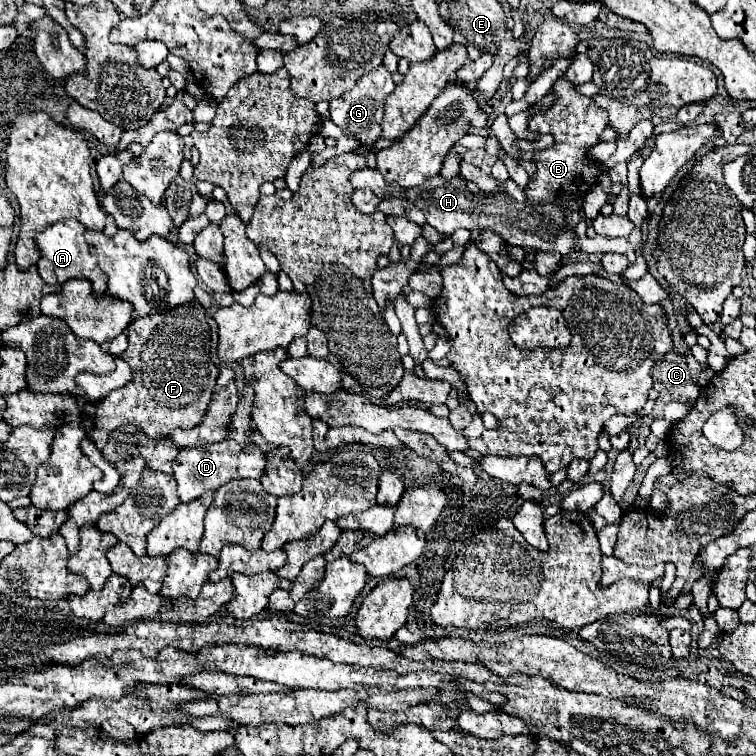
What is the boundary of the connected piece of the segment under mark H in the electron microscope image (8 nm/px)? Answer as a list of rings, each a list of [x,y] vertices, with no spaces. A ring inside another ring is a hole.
[[[654,137],[648,139],[646,143],[646,149],[642,151],[642,155],[638,159],[632,159],[628,161],[628,189],[630,189],[630,209],[628,209],[628,219],[634,223],[634,229],[632,234],[626,238],[607,238],[596,235],[594,239],[580,239],[570,227],[566,227],[566,223],[562,221],[560,217],[560,211],[556,207],[550,207],[550,205],[544,205],[544,207],[538,207],[538,205],[532,205],[532,203],[518,203],[514,201],[510,195],[506,193],[472,193],[460,177],[454,177],[454,179],[442,179],[440,175],[432,177],[428,181],[428,185],[422,185],[422,187],[416,187],[416,189],[408,189],[408,191],[400,191],[400,187],[396,185],[386,185],[380,171],[376,169],[360,169],[360,171],[354,171],[350,175],[350,183],[354,189],[370,189],[374,191],[374,195],[378,197],[384,197],[384,195],[404,195],[406,199],[412,199],[414,203],[422,205],[424,209],[424,215],[426,215],[426,221],[430,225],[434,225],[440,233],[444,235],[452,235],[458,227],[464,227],[468,231],[474,231],[474,229],[492,229],[496,231],[498,235],[502,235],[510,245],[518,245],[518,247],[524,247],[524,249],[534,249],[534,251],[558,251],[560,255],[568,257],[572,253],[618,253],[625,254],[628,250],[637,250],[641,244],[641,227],[642,223],[648,215],[648,207],[644,203],[644,199],[640,199],[640,195],[636,195],[636,175],[638,175],[638,169],[640,169],[640,163],[644,161],[644,157],[648,155],[648,151],[652,149],[652,143],[654,143]]]

